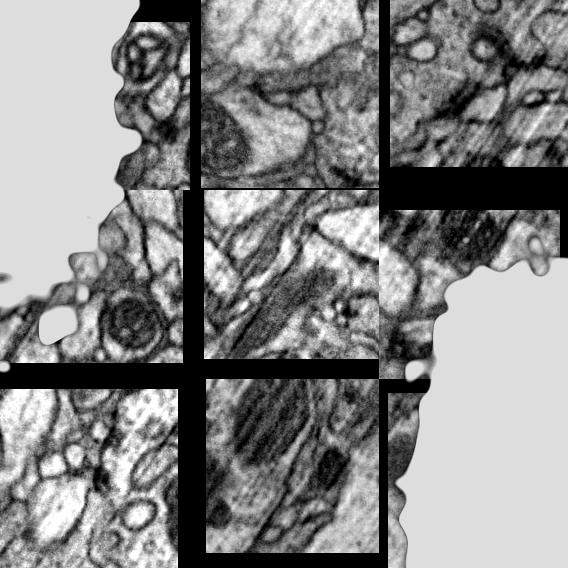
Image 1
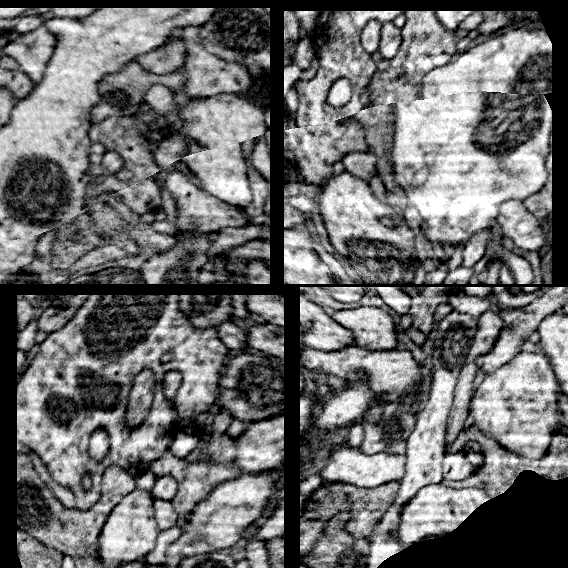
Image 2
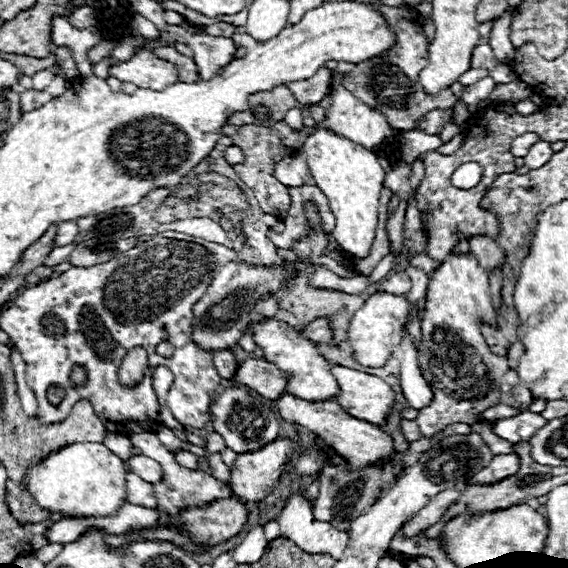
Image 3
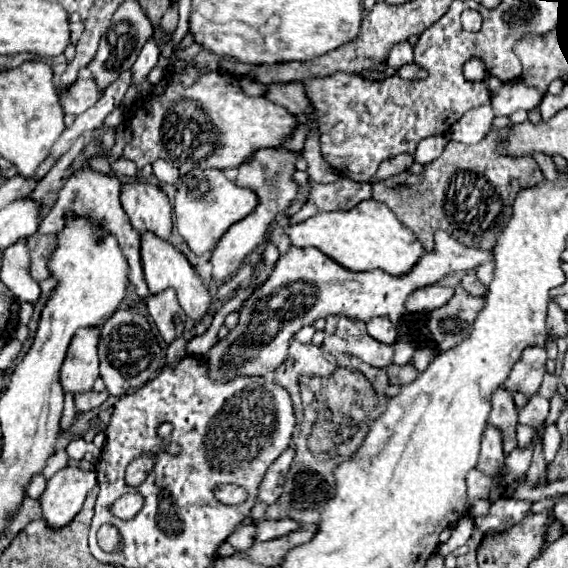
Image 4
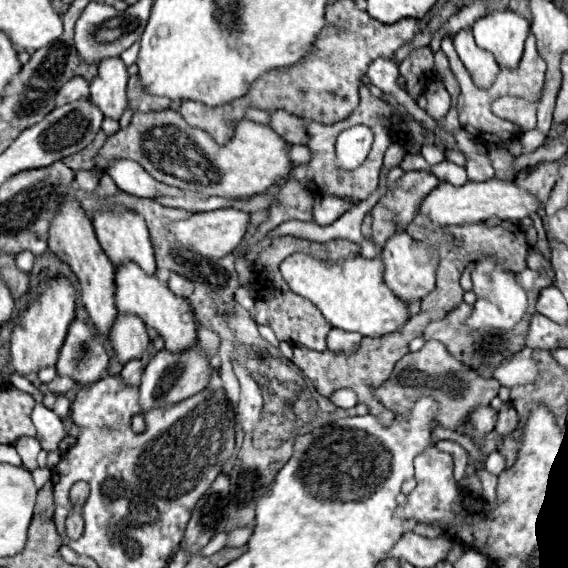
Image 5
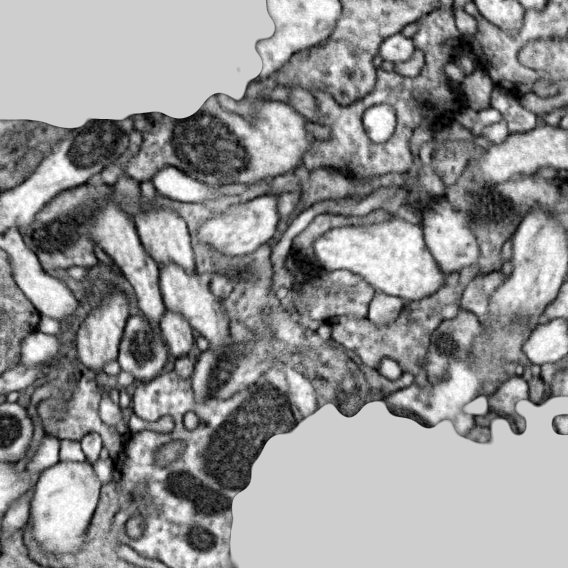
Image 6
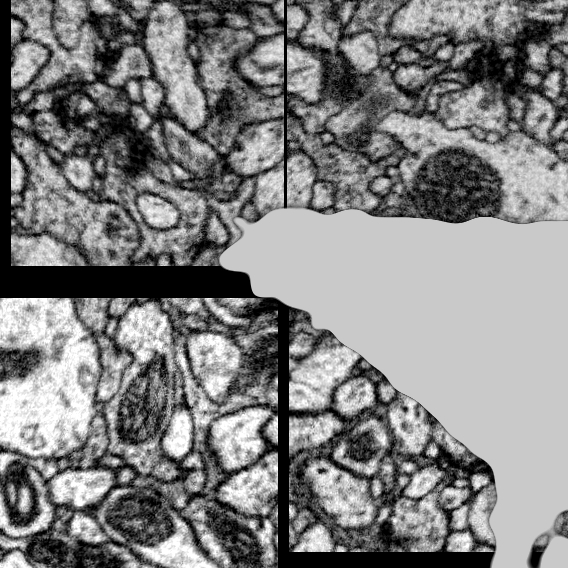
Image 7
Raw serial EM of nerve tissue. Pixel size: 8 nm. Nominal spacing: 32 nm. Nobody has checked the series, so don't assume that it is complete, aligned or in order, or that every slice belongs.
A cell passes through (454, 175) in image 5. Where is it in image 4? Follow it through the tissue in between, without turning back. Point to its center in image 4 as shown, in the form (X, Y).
(512, 97)

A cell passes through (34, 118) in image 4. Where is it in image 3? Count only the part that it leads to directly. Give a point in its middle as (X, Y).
(497, 548)

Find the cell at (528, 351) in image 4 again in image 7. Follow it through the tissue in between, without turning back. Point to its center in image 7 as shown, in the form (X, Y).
(413, 77)

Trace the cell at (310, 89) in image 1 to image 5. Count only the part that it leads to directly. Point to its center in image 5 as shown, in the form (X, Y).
(291, 128)

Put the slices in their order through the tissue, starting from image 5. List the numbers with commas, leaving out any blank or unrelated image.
5, 7, 6, 3, 2, 1, 4

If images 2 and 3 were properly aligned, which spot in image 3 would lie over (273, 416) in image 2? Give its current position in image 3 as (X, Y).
(255, 452)

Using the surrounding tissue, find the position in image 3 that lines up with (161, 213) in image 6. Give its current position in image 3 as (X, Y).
(385, 400)

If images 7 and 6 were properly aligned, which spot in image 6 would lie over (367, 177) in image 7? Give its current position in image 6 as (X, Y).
(397, 355)

